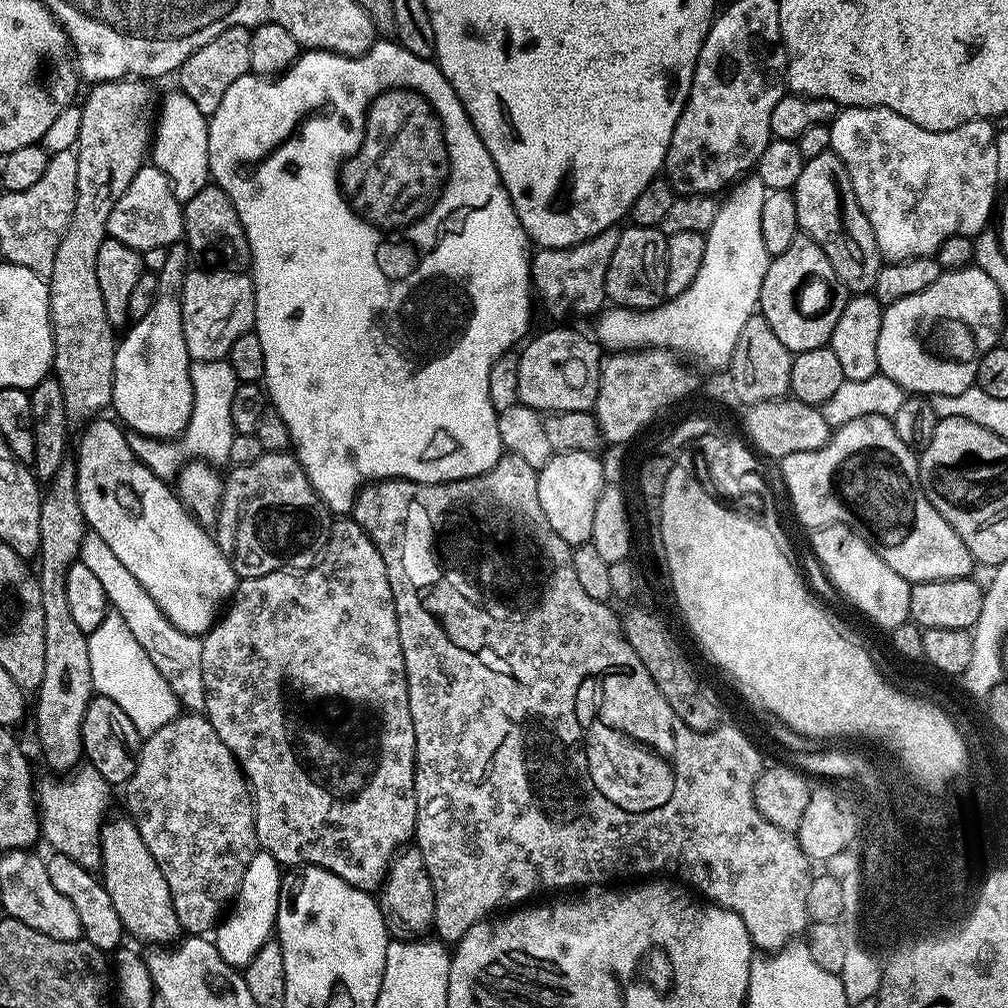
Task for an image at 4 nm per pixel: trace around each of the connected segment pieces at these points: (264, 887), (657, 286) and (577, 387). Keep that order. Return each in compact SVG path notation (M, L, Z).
M258 850L242 874L240 889L230 911L217 923L214 929L214 943L218 954L230 967L242 970L252 961L254 954L266 941L273 939L280 901L282 866L269 852Z
M625 227L618 238L618 246L614 246L614 256L610 258L610 266L606 270L605 297L617 308L655 308L665 299L664 279L667 261L668 242L659 228Z
M548 328L530 340L518 352L517 401L541 414L592 412L600 385L601 345L572 328Z

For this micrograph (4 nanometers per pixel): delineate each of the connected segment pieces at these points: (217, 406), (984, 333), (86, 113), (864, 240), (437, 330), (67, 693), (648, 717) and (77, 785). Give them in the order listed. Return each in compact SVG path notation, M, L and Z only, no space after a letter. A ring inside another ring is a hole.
M192 360L190 363L190 386L194 390L194 406L190 422L179 438L155 440L137 432L127 433L130 450L158 478L169 482L175 481L180 469L189 458L206 460L213 466L228 464L230 442L233 438L232 419L230 418L230 401L238 381L234 370L223 360Z
M977 266L941 271L934 286L926 286L910 298L884 308L882 330L878 330L878 362L880 372L888 376L908 394L925 398L962 394L976 384L976 365L984 354L1001 343L1000 331L1004 328L1006 301L994 279Z
M125 78L96 82L80 108L82 126L78 130L75 154L78 158L78 186L72 220L64 231L58 254L48 280L48 305L52 311L52 372L62 386L62 398L73 421L87 421L95 417L112 402L114 390L114 354L118 343L117 333L106 318L102 290L98 290L98 249L108 236L108 219L114 202L126 194L126 186L134 182L134 174L143 168L150 156L154 139L154 121L158 116L158 96L144 78Z
M831 150L805 160L799 183L794 188L796 206L800 210L798 222L803 235L810 236L814 242L818 242L818 246L822 246L826 258L830 258L838 278L844 283L844 287L848 289L849 293L868 294L871 293L874 282L880 273L882 257L876 245L874 230L867 218L862 214L848 217L840 213L840 208L850 204L850 190L846 181L847 174L848 171L842 162L842 158L838 158L836 153Z
M388 38L377 39L372 49L362 56L339 56L333 52L318 52L315 50L301 51L288 69L275 78L249 74L238 78L238 82L230 85L230 90L222 98L218 110L208 117L208 171L217 188L234 202L234 210L238 210L238 218L246 230L248 245L252 251L250 275L256 291L256 322L254 331L262 342L264 355L263 387L271 407L286 422L286 430L292 439L290 448L296 460L302 466L306 478L314 486L319 503L329 513L348 514L356 501L357 491L365 484L374 480L414 480L418 484L444 484L448 480L461 480L480 476L490 470L500 461L502 445L498 434L498 411L491 404L489 393L490 370L495 360L504 353L511 353L525 339L524 334L532 324L532 300L534 304L534 289L531 283L532 256L530 241L524 233L524 224L518 222L516 208L510 202L510 194L500 177L500 170L494 166L494 158L486 150L482 138L474 130L468 117L468 111L462 106L458 94L450 83L440 73L439 67L432 60L418 58L418 54L410 54L399 42Z
M65 462L58 474L54 474L54 478L47 481L46 491L40 501L38 553L38 579L46 634L46 670L35 693L36 736L40 739L40 752L44 755L45 762L56 774L67 773L81 763L84 754L82 718L94 695L87 650L88 637L82 630L78 630L74 623L74 617L70 614L70 602L66 602L64 585L64 573L70 565L77 563L85 531L82 506L78 506L76 493L76 466L75 463Z
M638 665L636 668L636 676L618 676L618 680L634 680L632 684L618 684L618 686L610 686L610 690L606 688L608 674L606 668L610 666L602 666L600 670L588 672L582 680L580 680L580 692L578 692L578 700L582 700L586 706L594 706L596 708L596 718L604 724L604 730L616 734L622 740L624 730L636 734L638 738L644 738L652 744L656 744L660 750L672 750L672 740L674 740L674 732L681 728L678 726L678 714L674 714L674 710L670 706L670 702L666 702L666 698L658 690L658 686L650 678L650 674L646 670L646 666Z
M87 762L81 763L75 771L65 775L63 779L52 779L56 780L44 780L41 784L39 781L35 785L41 837L45 841L48 839L49 849L72 856L74 862L78 862L83 868L99 869L102 827L100 815L107 810L108 799L111 798L113 789L108 780L102 778L102 774L98 774L98 770L94 770L94 766Z

